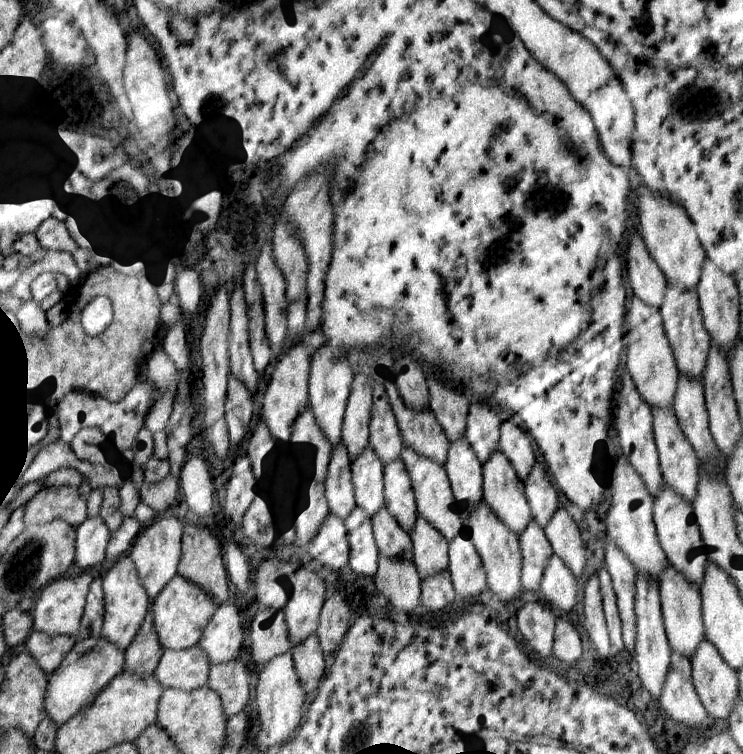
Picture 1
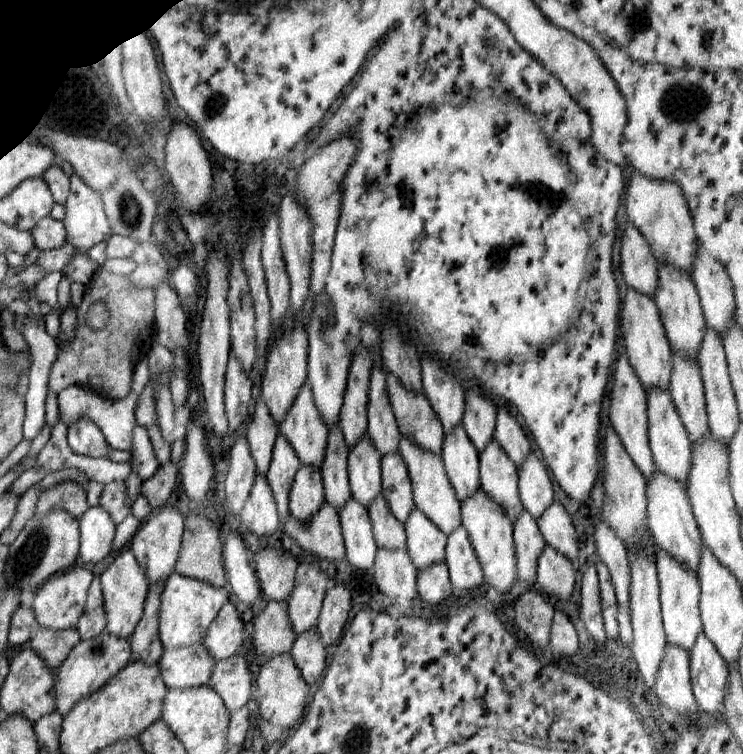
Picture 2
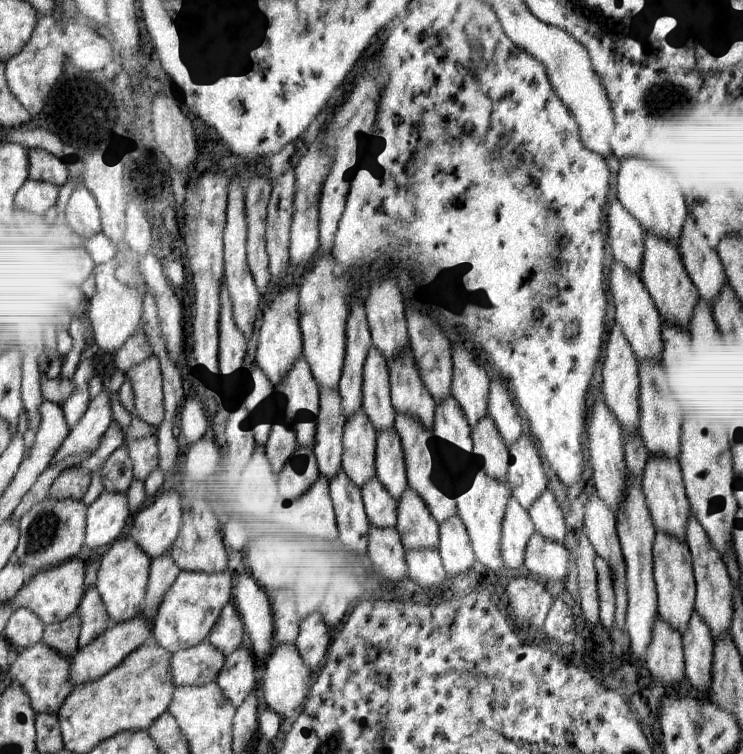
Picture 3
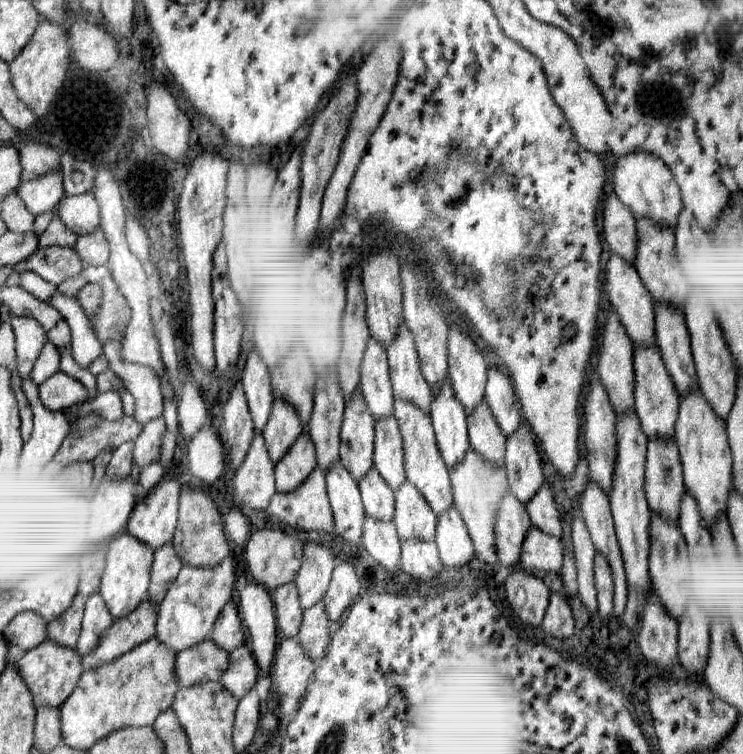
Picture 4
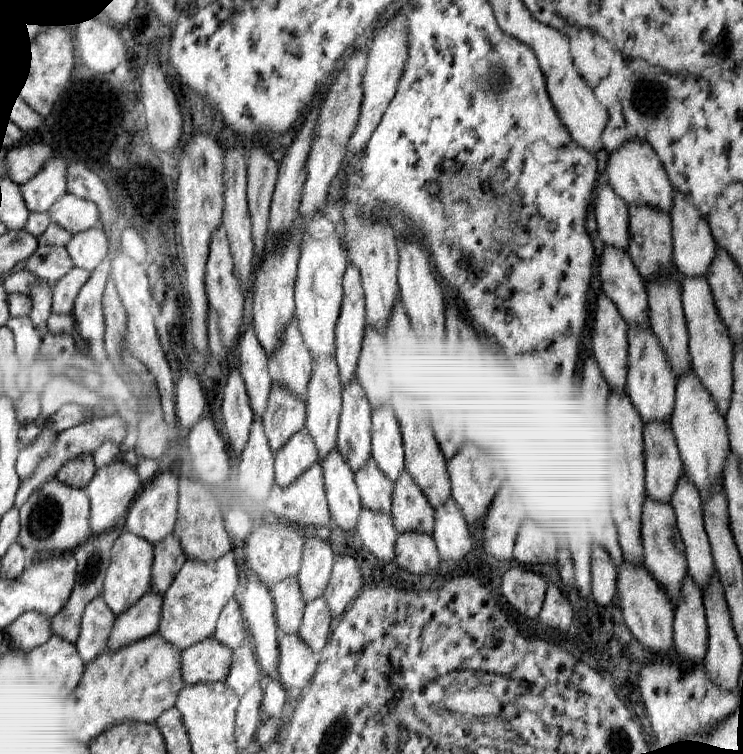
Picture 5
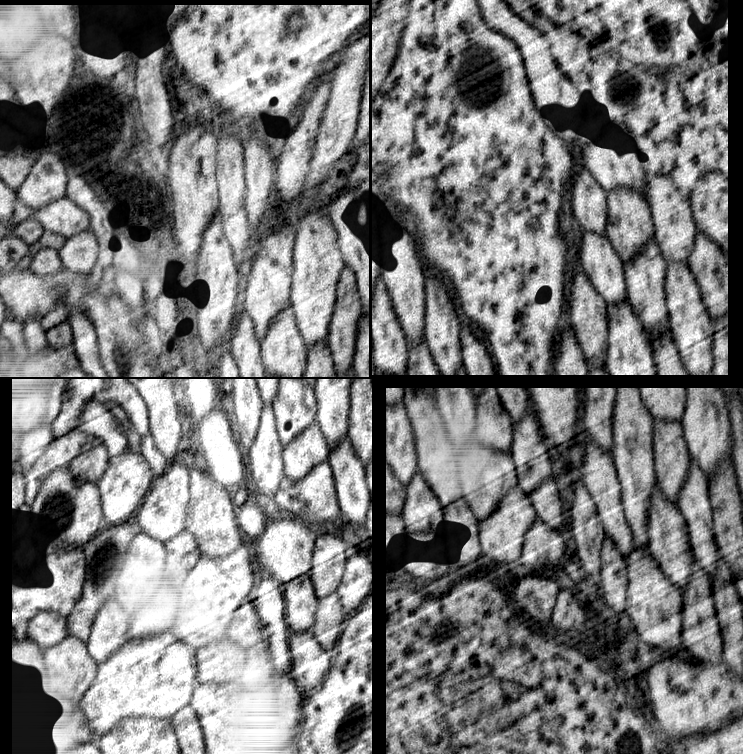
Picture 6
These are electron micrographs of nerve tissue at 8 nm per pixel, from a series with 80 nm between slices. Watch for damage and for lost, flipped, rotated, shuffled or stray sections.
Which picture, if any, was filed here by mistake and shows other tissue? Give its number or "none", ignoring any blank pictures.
none

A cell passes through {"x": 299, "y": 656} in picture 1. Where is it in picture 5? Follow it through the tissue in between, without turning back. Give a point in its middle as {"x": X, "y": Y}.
{"x": 315, "y": 632}

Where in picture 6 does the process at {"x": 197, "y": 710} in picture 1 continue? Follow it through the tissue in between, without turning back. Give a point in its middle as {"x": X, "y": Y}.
{"x": 225, "y": 711}

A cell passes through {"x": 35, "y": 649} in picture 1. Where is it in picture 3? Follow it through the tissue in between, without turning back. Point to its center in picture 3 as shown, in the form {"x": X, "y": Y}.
{"x": 63, "y": 637}

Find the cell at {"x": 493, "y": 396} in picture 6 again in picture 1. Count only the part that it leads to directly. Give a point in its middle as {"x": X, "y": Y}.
{"x": 504, "y": 491}

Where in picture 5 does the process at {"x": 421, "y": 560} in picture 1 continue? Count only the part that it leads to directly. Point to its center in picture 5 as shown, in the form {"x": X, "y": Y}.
{"x": 412, "y": 512}

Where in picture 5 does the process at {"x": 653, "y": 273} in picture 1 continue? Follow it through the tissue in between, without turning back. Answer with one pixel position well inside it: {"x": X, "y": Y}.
{"x": 612, "y": 216}

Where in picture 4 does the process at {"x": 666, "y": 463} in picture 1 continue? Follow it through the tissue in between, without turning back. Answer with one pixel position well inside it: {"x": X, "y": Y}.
{"x": 656, "y": 401}

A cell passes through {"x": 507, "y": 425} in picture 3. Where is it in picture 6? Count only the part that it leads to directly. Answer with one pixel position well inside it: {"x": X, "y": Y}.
{"x": 514, "y": 397}

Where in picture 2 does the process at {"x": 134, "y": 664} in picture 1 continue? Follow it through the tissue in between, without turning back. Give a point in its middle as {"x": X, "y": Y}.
{"x": 146, "y": 642}

